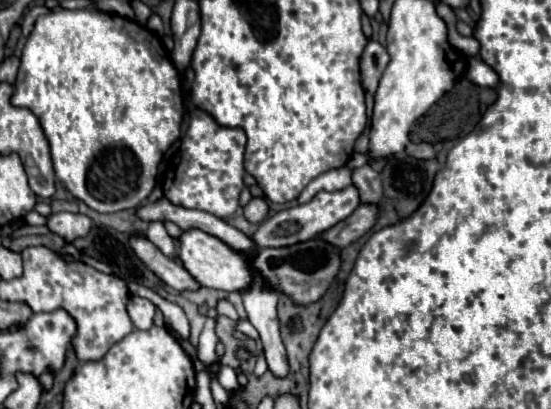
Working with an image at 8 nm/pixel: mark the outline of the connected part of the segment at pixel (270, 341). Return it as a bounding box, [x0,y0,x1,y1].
[242,274,288,378]

